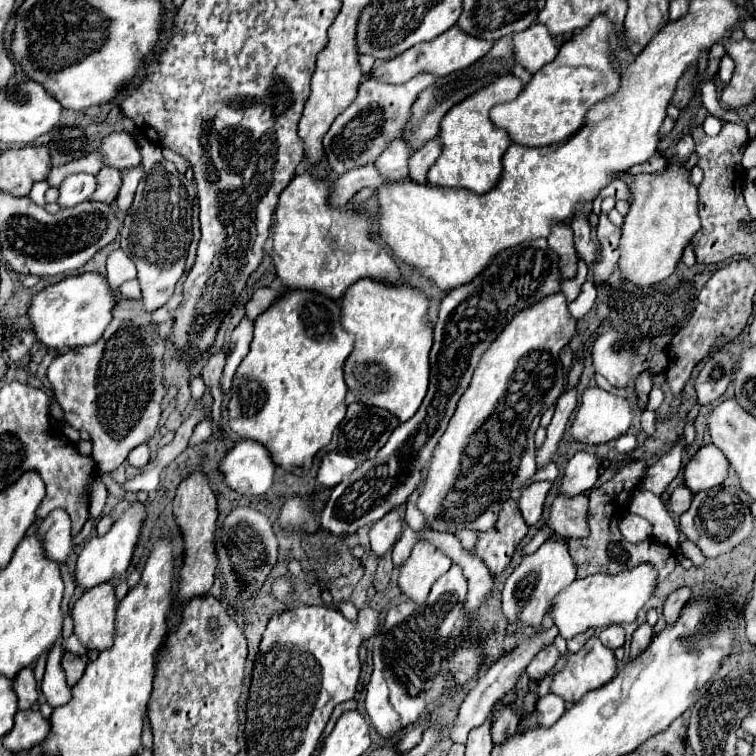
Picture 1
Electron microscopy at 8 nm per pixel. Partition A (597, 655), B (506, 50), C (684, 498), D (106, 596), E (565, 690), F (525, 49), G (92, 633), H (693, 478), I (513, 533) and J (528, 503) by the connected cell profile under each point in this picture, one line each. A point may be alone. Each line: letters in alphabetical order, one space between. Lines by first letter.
A E
B
C
D G
F
H
I
J

